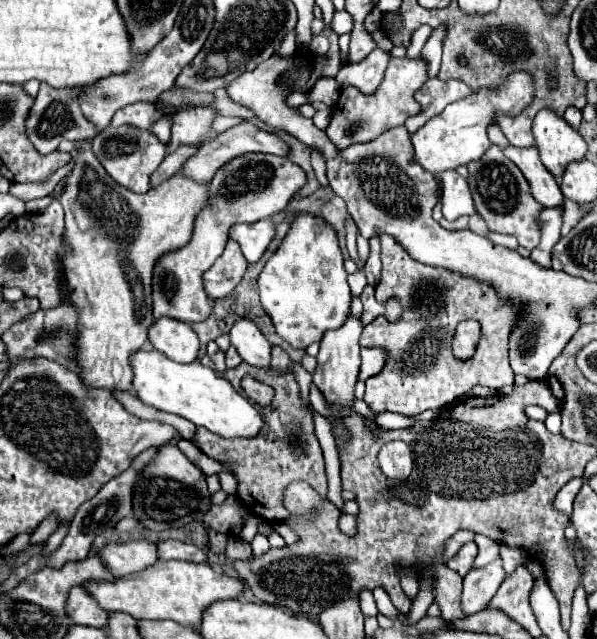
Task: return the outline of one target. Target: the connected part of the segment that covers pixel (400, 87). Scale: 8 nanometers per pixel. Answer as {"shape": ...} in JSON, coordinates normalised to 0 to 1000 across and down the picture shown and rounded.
{"shape":[[[702,86],[695,92],[675,89],[675,92],[655,92],[652,95],[652,111],[645,114],[642,130],[635,133],[635,139],[621,149],[605,146],[598,136],[575,136],[568,158],[561,161],[561,167],[568,167],[568,186],[558,183],[551,199],[548,199],[548,211],[551,218],[578,233],[591,224],[615,224],[631,218],[635,211],[642,211],[645,205],[675,196],[678,186],[685,180],[695,180],[702,174],[698,158],[692,155],[692,146],[719,124],[715,117],[715,95]]]}

